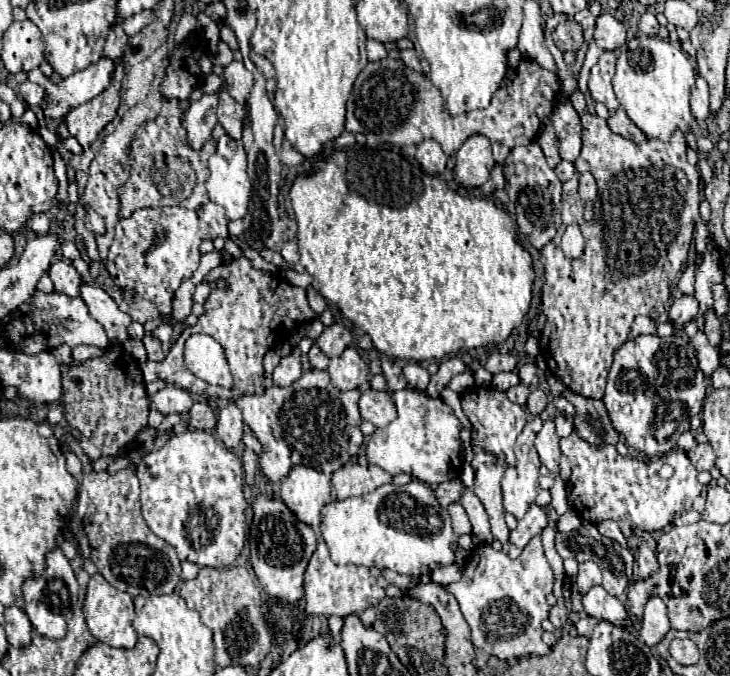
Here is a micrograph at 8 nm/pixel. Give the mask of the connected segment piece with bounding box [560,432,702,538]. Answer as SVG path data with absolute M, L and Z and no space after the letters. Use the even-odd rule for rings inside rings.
M576 432L560 440L560 450L572 462L572 478L566 484L568 504L572 506L572 510L576 510L582 520L592 524L598 524L602 520L618 522L626 538L634 536L632 526L650 534L656 530L664 530L676 514L692 510L694 498L702 492L702 486L696 480L698 472L682 450L672 450L662 456L656 464L656 472L648 462L620 456L614 446L604 444L604 448L592 448ZM660 464L670 464L674 468L674 476L662 480L658 476Z

